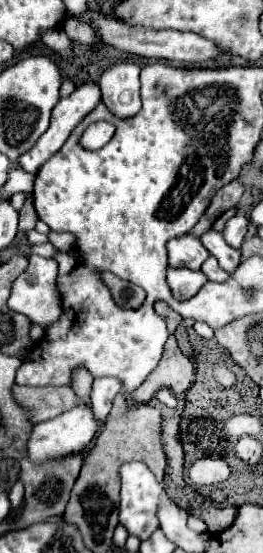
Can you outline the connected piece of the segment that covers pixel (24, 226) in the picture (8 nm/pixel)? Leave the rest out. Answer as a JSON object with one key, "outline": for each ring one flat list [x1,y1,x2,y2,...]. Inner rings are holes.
{"outline":[[22,209,22,211,20,211,19,213,19,224,18,224,19,232,27,234,29,230,33,230,33,228,35,228,37,221,38,217,36,211,35,214,29,214,29,216,27,216,27,214,25,214,25,212,23,212]]}

